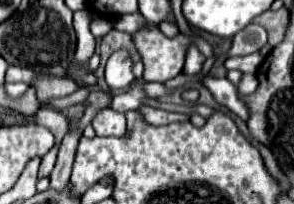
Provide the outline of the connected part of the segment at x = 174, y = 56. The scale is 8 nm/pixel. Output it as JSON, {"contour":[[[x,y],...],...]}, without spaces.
{"contour":[[[149,23],[149,29],[133,33],[133,41],[143,57],[143,79],[157,83],[165,83],[167,79],[181,73],[185,63],[185,49],[193,43],[185,33],[169,39],[153,23]]]}

